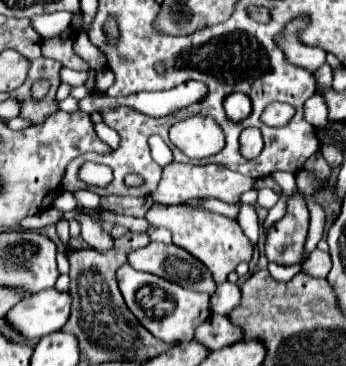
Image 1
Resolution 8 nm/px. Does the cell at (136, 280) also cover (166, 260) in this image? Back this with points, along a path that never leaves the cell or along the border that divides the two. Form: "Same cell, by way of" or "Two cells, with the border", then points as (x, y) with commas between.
Two cells, with the border (127, 262), (134, 269), (153, 273), (176, 285), (180, 285), (180, 287), (184, 287), (184, 289), (191, 289), (192, 291), (205, 293), (210, 296)

